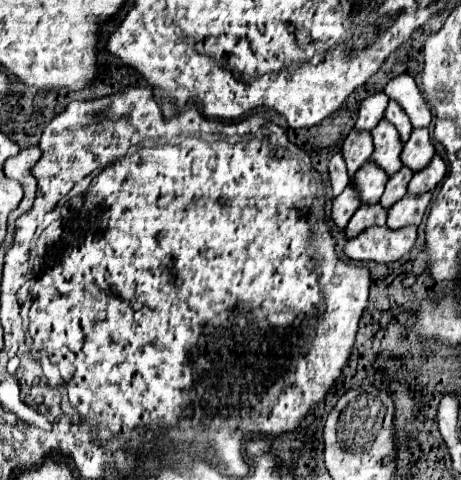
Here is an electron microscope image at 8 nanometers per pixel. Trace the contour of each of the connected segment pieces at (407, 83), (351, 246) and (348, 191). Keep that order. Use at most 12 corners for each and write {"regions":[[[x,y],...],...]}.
{"regions":[[[400,74],[384,92],[408,114],[414,128],[432,120],[430,108],[410,74]],[[416,226],[366,228],[348,240],[352,260],[394,262],[416,242]],[[350,182],[334,198],[332,220],[344,228],[358,210],[356,188]]]}

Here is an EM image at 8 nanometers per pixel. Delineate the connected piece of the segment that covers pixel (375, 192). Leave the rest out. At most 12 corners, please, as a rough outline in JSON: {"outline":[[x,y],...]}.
{"outline":[[368,160],[354,176],[364,204],[378,202],[388,174]]}

